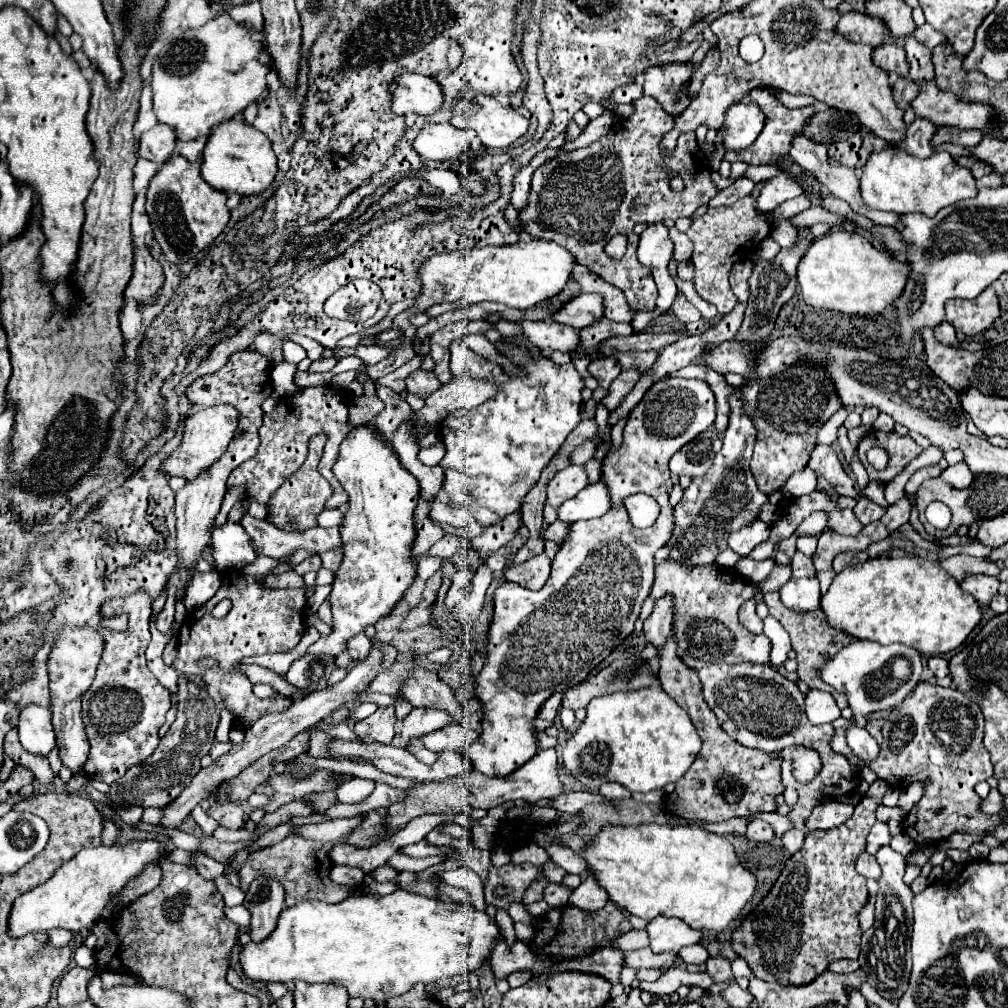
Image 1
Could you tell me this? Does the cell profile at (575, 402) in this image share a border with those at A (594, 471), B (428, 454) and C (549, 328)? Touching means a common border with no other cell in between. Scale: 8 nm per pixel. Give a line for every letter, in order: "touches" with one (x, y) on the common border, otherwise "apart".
A: apart
B: touches (445, 451)
C: touches (537, 348)

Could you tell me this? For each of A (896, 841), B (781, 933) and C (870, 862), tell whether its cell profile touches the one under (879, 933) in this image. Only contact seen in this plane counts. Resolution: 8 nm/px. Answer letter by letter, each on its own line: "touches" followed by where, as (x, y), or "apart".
A: touches (896, 851)
B: touches (860, 945)
C: touches (879, 867)

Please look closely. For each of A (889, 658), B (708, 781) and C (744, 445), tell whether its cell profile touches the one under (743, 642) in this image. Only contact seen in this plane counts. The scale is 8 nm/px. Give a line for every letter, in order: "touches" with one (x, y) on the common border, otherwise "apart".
A: apart
B: touches (679, 654)
C: touches (688, 564)

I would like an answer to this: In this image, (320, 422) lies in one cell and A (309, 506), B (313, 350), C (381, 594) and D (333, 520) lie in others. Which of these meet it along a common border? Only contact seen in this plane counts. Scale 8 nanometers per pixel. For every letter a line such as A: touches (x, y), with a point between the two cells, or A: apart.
A: touches (301, 464)
B: apart
C: touches (334, 463)
D: touches (332, 508)

